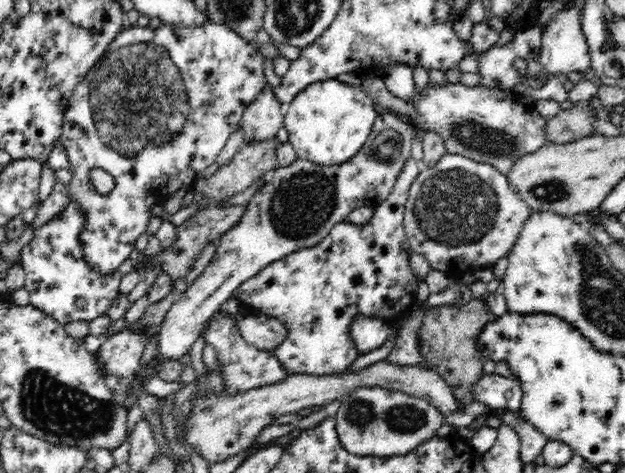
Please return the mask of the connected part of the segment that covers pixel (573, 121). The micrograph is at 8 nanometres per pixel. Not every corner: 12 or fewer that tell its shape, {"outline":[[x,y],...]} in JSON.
{"outline":[[581,102],[548,118],[545,141],[597,136],[596,109]]}

